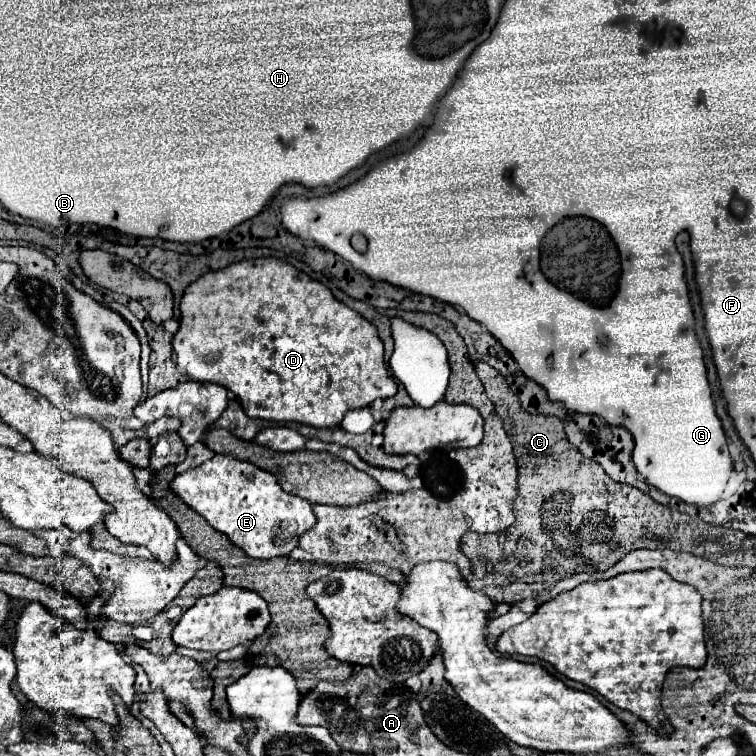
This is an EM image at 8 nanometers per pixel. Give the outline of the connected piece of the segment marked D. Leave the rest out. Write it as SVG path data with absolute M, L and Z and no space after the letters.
M278 258L242 260L236 264L230 264L222 270L208 272L184 290L184 298L180 302L180 312L182 312L180 330L174 334L174 340L172 340L178 368L184 370L188 374L188 378L192 378L196 382L216 382L216 384L228 388L230 392L234 392L238 396L244 412L250 418L264 418L264 420L274 420L274 422L300 422L300 424L308 424L314 428L336 428L336 426L340 426L346 412L370 406L376 398L386 400L396 394L396 382L390 378L390 374L384 366L384 348L382 348L382 340L378 338L376 326L372 326L356 310L338 302L322 282L312 280L308 274L296 270L294 266L290 266L284 260L278 260Z

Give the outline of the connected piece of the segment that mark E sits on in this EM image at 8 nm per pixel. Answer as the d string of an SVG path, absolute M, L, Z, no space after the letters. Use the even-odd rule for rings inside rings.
M216 454L204 464L178 474L170 482L170 488L212 528L226 534L232 544L252 558L266 560L274 556L288 556L298 544L298 538L316 524L312 504L308 500L284 492L278 486L276 476L270 472L228 454Z

